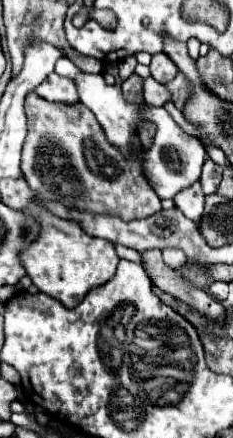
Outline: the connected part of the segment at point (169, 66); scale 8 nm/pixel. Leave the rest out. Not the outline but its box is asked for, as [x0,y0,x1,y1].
[150,53,178,83]

